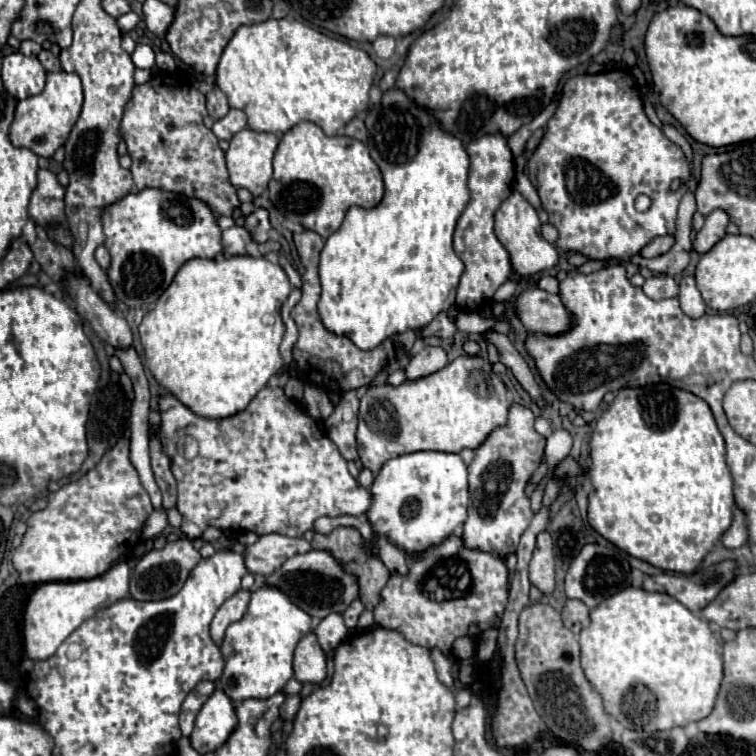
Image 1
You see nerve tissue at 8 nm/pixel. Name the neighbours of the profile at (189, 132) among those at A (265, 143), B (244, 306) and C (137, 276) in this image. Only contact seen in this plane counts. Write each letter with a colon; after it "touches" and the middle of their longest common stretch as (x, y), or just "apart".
A: touches (228, 172)
B: apart
C: touches (181, 194)

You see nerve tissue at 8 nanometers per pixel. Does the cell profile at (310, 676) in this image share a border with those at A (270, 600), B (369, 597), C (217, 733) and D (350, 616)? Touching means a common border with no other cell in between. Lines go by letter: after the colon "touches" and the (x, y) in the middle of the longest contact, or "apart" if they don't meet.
A: touches (294, 651)
B: apart
C: apart
D: apart

